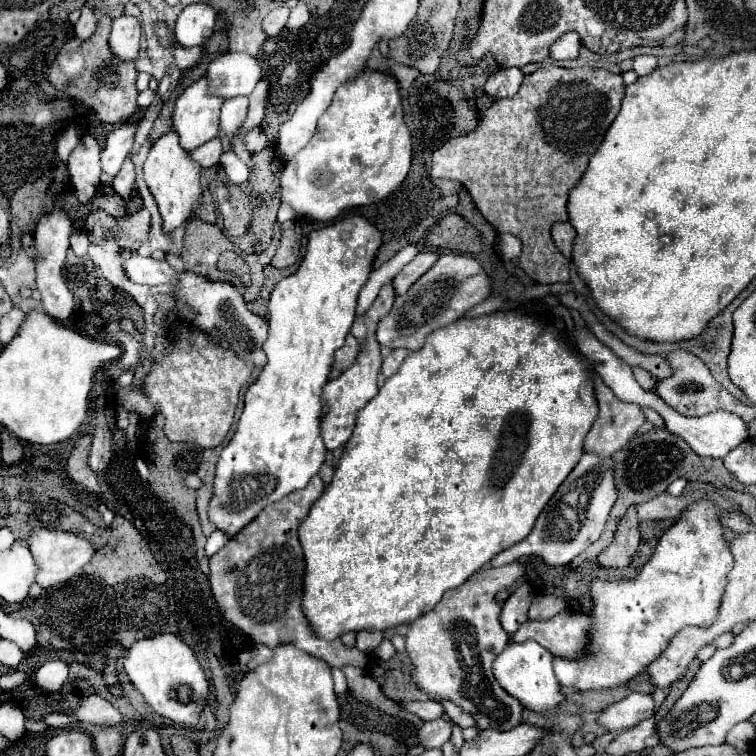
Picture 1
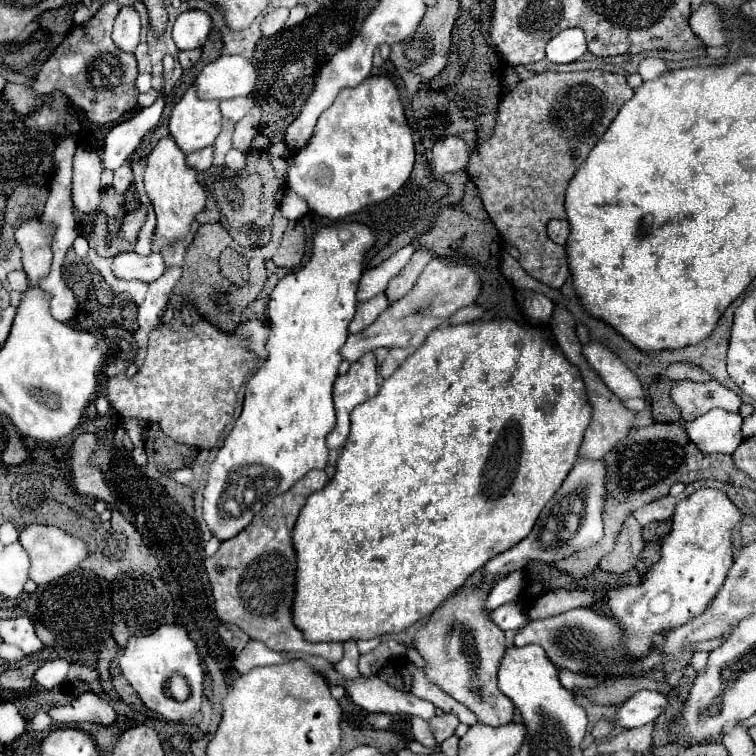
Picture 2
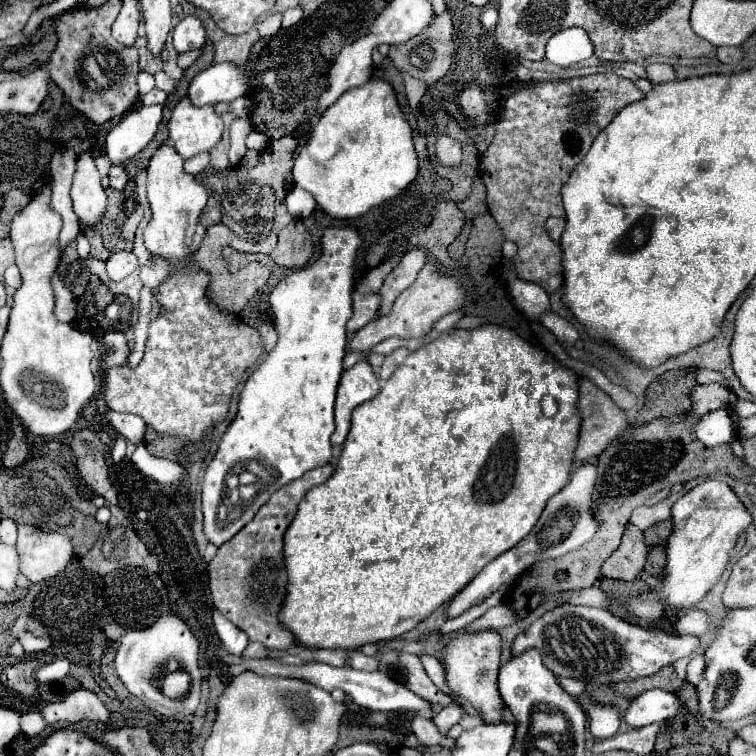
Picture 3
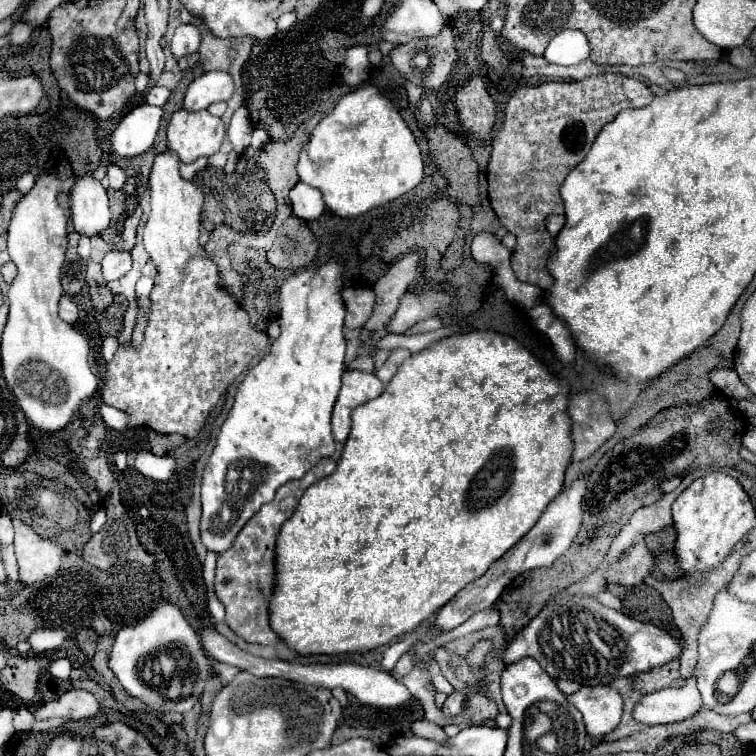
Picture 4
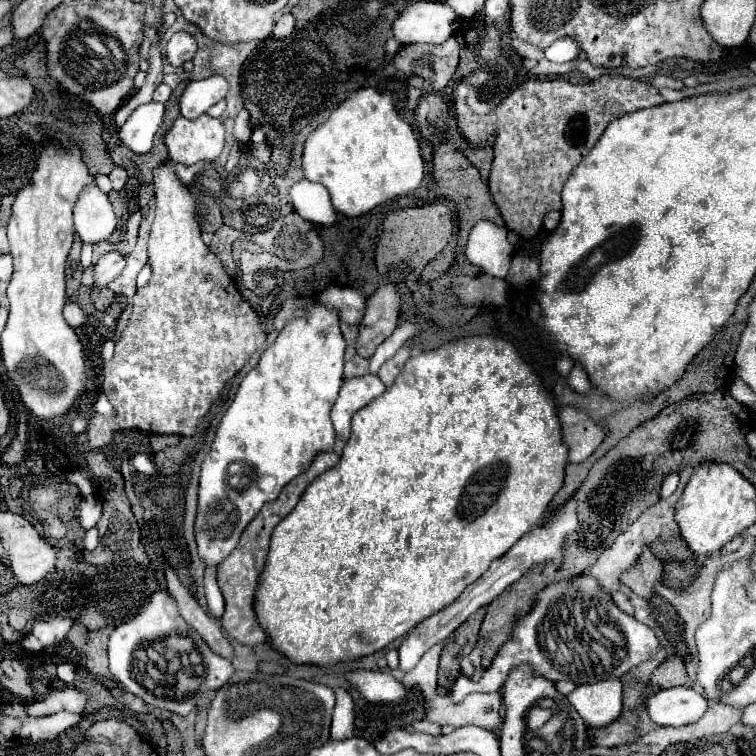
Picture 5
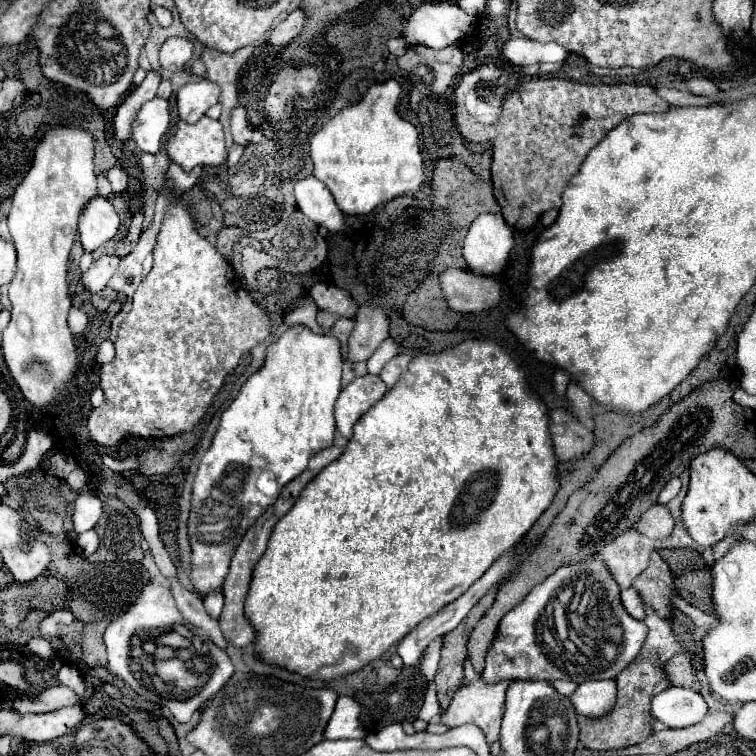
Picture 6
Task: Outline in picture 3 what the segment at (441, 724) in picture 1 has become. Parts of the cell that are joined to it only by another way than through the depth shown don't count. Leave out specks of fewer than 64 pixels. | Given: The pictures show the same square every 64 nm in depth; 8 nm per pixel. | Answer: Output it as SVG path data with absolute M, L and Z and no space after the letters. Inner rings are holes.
M446 706L446 708L442 708L442 712L440 712L438 716L432 718L432 722L438 726L440 734L446 736L448 730L450 730L454 724L460 722L460 708L458 708L458 706Z

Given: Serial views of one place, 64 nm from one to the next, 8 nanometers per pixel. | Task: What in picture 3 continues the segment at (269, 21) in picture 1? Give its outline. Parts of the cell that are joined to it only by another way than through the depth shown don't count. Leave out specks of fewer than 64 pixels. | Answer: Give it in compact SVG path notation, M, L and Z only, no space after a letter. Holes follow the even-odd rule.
M272 12L270 16L266 16L266 18L258 24L258 32L260 32L260 36L264 36L264 38L274 36L274 34L280 30L280 24L282 24L282 14L280 14L280 12Z

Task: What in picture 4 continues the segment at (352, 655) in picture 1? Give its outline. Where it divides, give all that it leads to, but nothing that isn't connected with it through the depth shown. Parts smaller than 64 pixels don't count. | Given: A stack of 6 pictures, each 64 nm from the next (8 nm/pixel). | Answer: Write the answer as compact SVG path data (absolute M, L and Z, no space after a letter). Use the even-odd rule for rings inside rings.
M332 458L322 460L316 464L310 472L304 474L300 480L292 480L276 490L276 496L272 502L264 504L254 518L246 522L246 526L236 536L232 548L218 554L216 560L216 578L214 578L214 592L222 600L226 608L226 624L230 630L238 636L242 636L246 642L264 644L264 646L276 646L280 644L280 636L272 630L270 622L270 602L276 588L276 536L282 528L282 524L292 516L292 512L298 506L298 500L302 498L304 490L312 484L320 482L322 478L330 476L336 468L336 462Z

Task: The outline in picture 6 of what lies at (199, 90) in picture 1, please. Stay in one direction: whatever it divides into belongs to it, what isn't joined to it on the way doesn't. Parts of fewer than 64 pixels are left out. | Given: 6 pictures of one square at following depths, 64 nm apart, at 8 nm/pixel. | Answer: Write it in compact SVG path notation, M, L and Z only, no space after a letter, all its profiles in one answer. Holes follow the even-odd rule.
M202 116L196 124L180 120L174 136L166 142L166 152L184 170L192 170L198 164L220 166L226 162L222 124L208 116Z

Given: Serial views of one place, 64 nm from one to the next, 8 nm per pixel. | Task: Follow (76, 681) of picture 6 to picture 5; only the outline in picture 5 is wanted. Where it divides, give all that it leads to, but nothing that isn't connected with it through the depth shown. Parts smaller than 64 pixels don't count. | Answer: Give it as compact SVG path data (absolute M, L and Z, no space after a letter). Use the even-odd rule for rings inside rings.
M62 662L62 664L56 665L56 674L57 677L66 682L66 684L72 684L74 680L74 668L68 664L68 662Z

